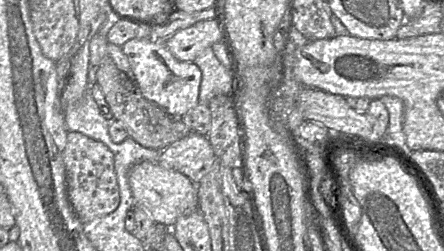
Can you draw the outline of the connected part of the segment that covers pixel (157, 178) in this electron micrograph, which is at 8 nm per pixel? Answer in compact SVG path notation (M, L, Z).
M144 161L134 165L128 175L134 205L143 208L154 222L172 227L176 220L199 208L197 184L185 175L158 162Z

